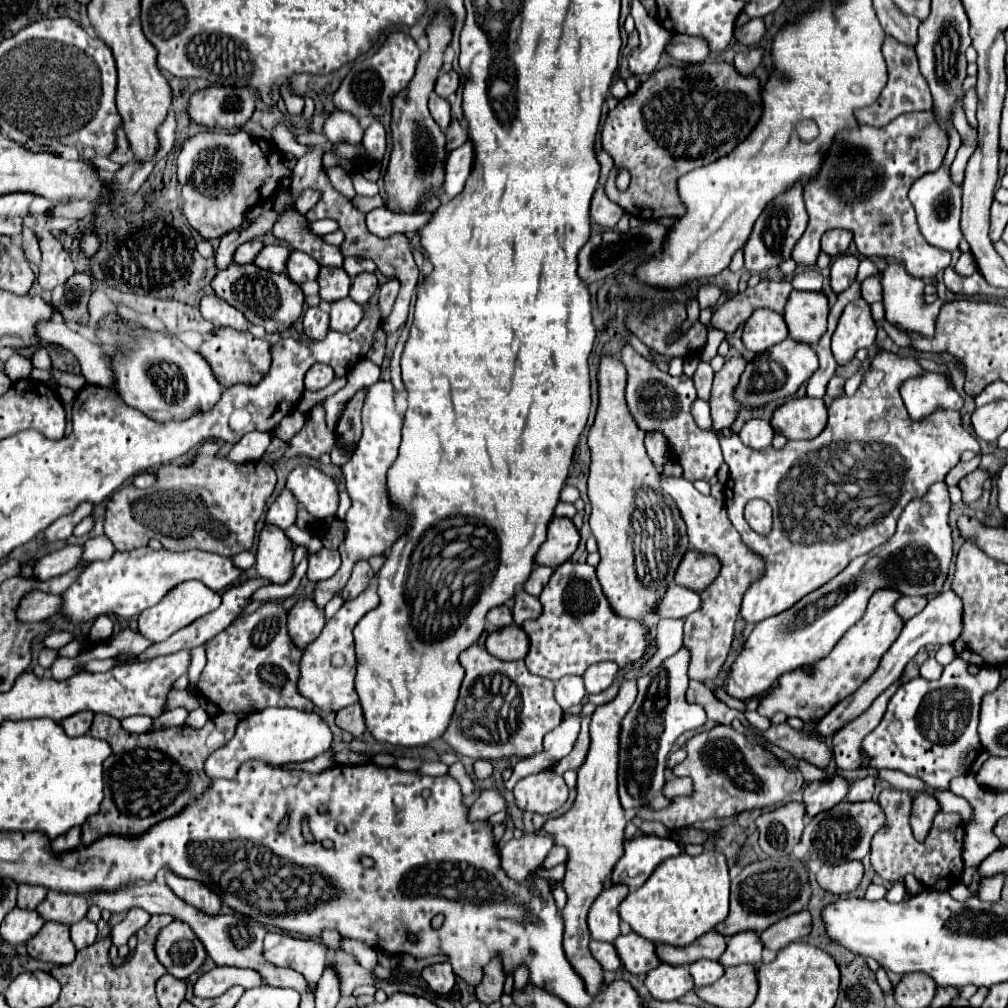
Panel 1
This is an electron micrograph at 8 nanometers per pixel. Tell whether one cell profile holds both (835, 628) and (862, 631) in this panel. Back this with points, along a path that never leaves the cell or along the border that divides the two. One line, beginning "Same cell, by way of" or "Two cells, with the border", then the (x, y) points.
Two cells, with the border (828, 655), (837, 645), (837, 642), (840, 642), (843, 634), (848, 632), (849, 628), (863, 617), (867, 604)

